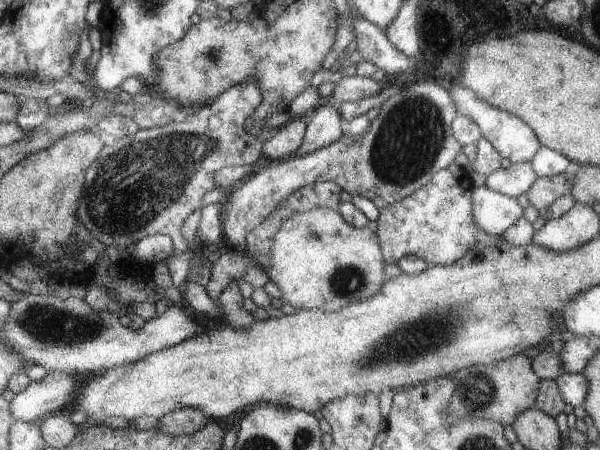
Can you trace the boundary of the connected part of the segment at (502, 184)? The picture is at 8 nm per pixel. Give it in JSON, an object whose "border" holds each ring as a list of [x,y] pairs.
{"border":[[[523,161],[511,163],[507,168],[497,168],[485,177],[484,185],[499,194],[517,198],[533,184],[537,177],[530,161]]]}

